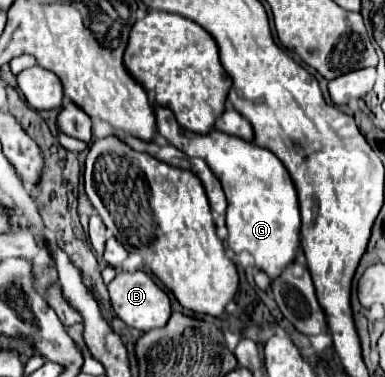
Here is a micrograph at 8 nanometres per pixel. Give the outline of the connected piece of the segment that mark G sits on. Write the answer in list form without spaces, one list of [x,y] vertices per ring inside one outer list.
[[[157,107],[157,129],[159,133],[187,157],[201,157],[207,161],[211,171],[221,181],[227,195],[227,229],[229,229],[229,247],[235,253],[247,251],[255,259],[255,267],[265,271],[269,277],[277,277],[281,269],[295,261],[299,247],[299,203],[297,191],[291,185],[289,171],[285,165],[267,149],[243,141],[235,135],[211,129],[205,135],[183,131],[171,109]]]

